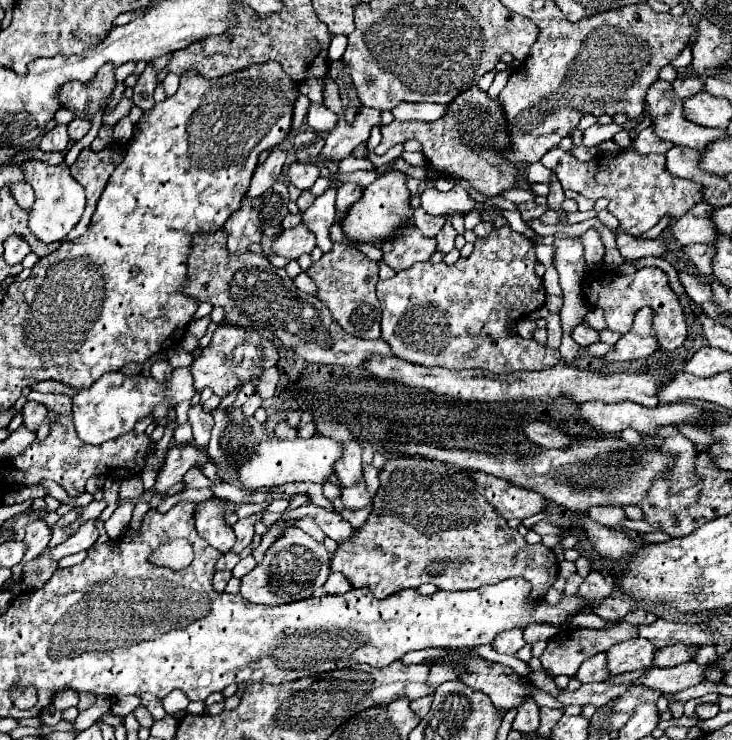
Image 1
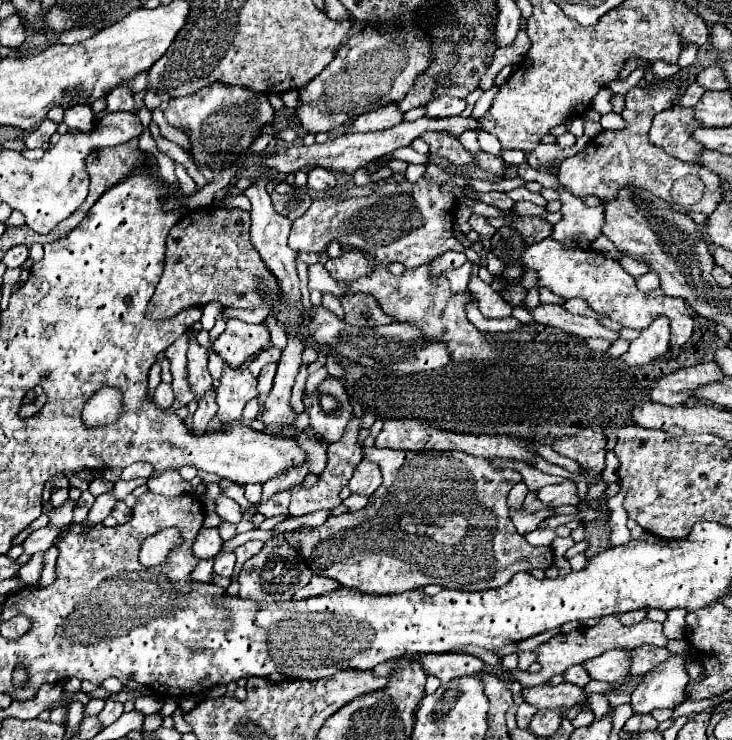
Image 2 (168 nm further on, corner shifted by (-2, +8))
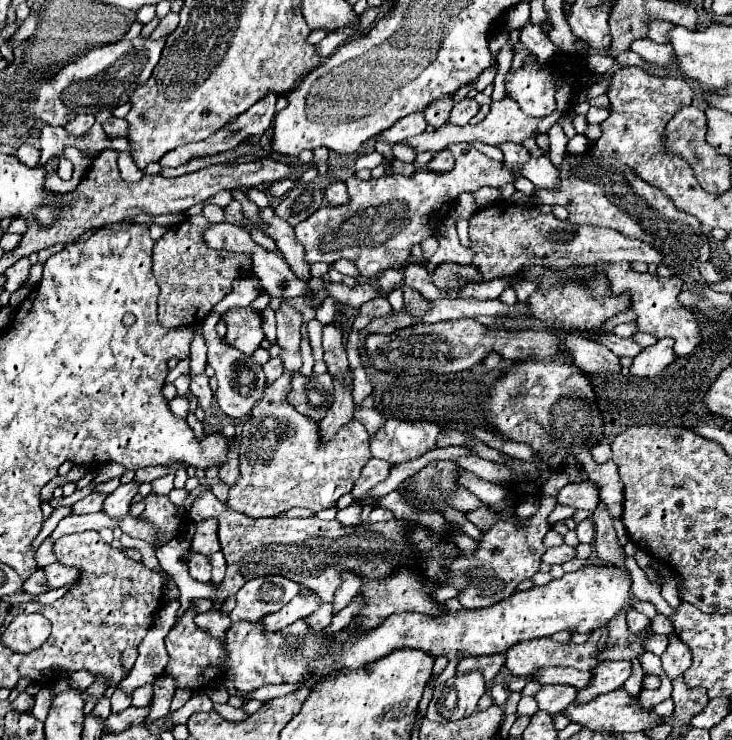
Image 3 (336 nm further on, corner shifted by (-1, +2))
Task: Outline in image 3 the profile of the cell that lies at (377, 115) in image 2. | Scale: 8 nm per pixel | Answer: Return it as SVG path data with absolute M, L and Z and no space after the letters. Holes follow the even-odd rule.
M416 112L416 114L400 118L390 130L384 130L380 136L386 138L390 144L396 144L396 142L404 142L406 138L412 138L414 134L422 134L426 130L426 126L428 124L424 120L424 114Z

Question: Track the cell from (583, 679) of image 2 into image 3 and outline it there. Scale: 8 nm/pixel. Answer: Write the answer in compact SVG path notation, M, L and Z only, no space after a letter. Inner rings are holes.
M542 686L534 698L540 710L554 716L562 712L576 698L576 692L578 690L574 690L572 686Z

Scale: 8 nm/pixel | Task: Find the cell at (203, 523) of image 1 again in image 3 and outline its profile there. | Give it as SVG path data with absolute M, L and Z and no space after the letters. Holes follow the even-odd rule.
M202 554L192 556L192 560L188 562L188 572L198 582L210 582L210 564Z

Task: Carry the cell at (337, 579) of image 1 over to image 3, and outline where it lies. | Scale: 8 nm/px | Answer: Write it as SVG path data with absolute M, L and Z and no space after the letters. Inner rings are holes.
M302 590L290 604L286 604L282 610L272 612L264 618L260 618L260 624L266 632L276 632L276 630L284 630L286 626L294 624L300 618L310 616L318 606L322 604L320 596L312 590Z

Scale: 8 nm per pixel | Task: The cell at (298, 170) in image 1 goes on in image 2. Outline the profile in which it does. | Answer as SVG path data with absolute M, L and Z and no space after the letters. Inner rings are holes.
M311 168L307 172L307 178L309 178L309 182L307 182L309 188L313 188L317 192L325 192L325 190L337 186L337 180L335 180L333 172L327 170L327 168Z

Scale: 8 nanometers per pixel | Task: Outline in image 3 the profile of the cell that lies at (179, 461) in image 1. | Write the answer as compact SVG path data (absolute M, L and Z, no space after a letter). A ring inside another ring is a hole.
M200 374L200 376L190 376L190 390L192 394L198 398L198 404L206 410L212 402L212 390L210 390L210 384L208 384L208 376L206 374Z

